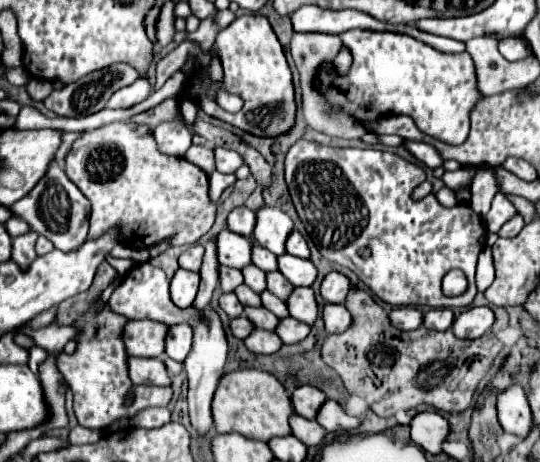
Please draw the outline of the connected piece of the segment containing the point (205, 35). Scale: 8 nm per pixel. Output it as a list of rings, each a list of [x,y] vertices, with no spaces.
[[[210,16],[210,18],[202,20],[202,22],[200,22],[200,28],[198,28],[196,32],[188,34],[188,38],[194,40],[194,42],[198,42],[198,44],[202,46],[202,52],[204,52],[204,50],[210,50],[210,48],[212,48],[218,30],[220,30],[220,28],[212,22],[212,16]]]

